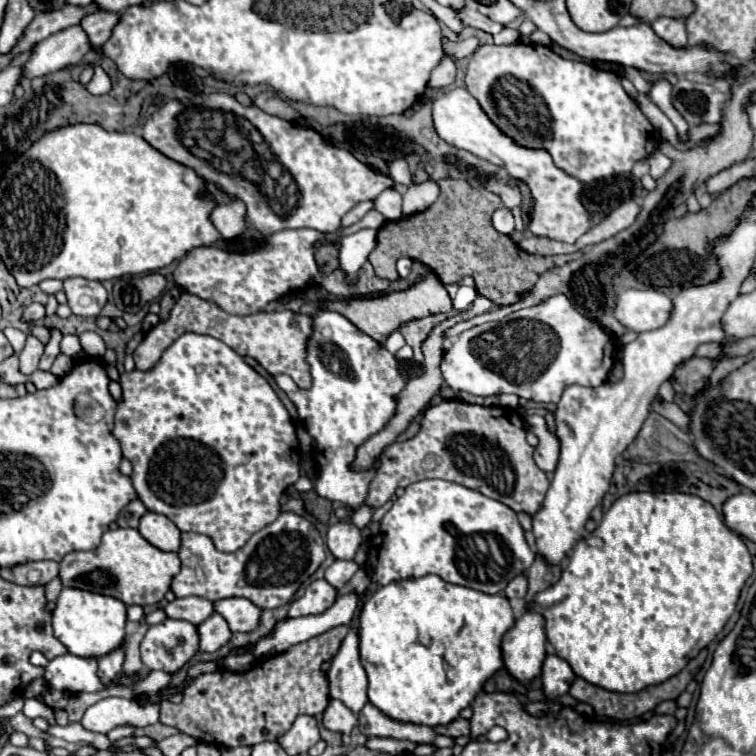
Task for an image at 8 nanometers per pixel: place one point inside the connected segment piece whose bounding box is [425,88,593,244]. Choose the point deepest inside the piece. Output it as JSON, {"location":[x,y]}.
{"location":[558,213]}

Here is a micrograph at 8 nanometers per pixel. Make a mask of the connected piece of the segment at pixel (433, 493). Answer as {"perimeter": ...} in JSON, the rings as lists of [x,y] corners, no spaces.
{"perimeter":[[[423,480],[405,488],[405,494],[395,500],[391,510],[381,520],[379,534],[369,544],[369,564],[373,582],[387,586],[395,580],[421,578],[437,574],[445,582],[467,586],[485,594],[501,594],[509,580],[523,574],[535,560],[535,552],[527,546],[517,514],[505,504],[447,480]]]}

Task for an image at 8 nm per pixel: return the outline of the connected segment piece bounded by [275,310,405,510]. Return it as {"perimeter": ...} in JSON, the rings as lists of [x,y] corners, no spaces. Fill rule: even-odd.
{"perimeter":[[[321,310],[319,314],[313,316],[313,336],[309,338],[309,346],[307,346],[307,362],[311,366],[311,376],[313,376],[313,386],[309,390],[301,390],[291,380],[291,376],[285,374],[275,376],[275,382],[291,398],[291,402],[297,408],[299,420],[303,420],[307,432],[315,440],[313,454],[315,460],[319,462],[319,478],[315,482],[317,494],[327,500],[337,500],[349,506],[351,510],[357,510],[365,504],[371,476],[375,476],[375,470],[353,468],[357,448],[359,444],[365,444],[371,436],[375,436],[375,432],[381,432],[387,426],[387,420],[395,416],[399,392],[405,388],[405,380],[399,372],[395,356],[385,346],[363,334],[345,316],[331,310]]]}

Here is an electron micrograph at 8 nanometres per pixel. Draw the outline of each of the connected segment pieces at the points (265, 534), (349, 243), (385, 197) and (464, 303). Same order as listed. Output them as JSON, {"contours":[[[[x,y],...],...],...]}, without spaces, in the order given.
{"contours":[[[[281,512],[279,518],[265,526],[263,530],[259,530],[257,534],[253,534],[247,544],[243,548],[239,548],[237,552],[219,552],[209,536],[203,534],[195,534],[195,532],[185,532],[181,536],[181,550],[179,550],[179,558],[181,558],[181,572],[173,578],[171,590],[175,592],[177,598],[185,598],[185,596],[203,596],[209,600],[223,600],[223,598],[247,598],[253,604],[257,604],[259,608],[279,608],[283,604],[289,604],[291,598],[295,596],[295,592],[299,590],[299,586],[317,572],[317,568],[325,562],[325,542],[319,534],[319,530],[303,516],[299,516],[297,512]]],[[[359,230],[341,240],[339,244],[339,268],[345,274],[345,282],[351,286],[359,278],[359,270],[367,262],[375,248],[375,230]]],[[[389,188],[385,192],[381,192],[375,198],[375,206],[377,212],[381,212],[385,216],[385,220],[399,220],[403,216],[401,212],[401,194],[395,188]]],[[[459,286],[459,292],[457,292],[455,300],[453,300],[453,306],[455,306],[457,312],[463,312],[463,310],[467,310],[473,304],[475,298],[477,298],[477,290],[475,288]]]]}

